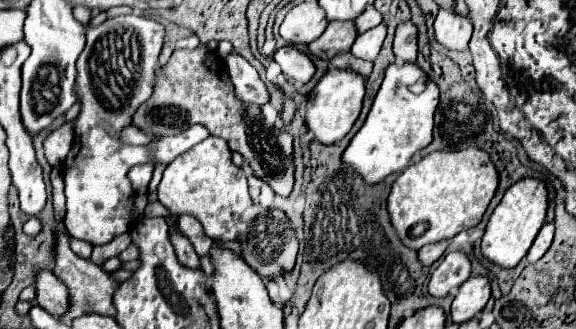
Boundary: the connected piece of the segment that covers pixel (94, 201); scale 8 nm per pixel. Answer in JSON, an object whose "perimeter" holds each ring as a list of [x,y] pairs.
{"perimeter":[[[116,16],[110,20],[104,20],[100,26],[88,28],[86,32],[86,48],[82,56],[78,58],[78,88],[76,94],[82,100],[82,110],[78,114],[76,122],[76,136],[70,154],[64,162],[64,182],[66,182],[66,216],[64,226],[68,234],[72,234],[78,240],[86,240],[92,246],[108,244],[116,236],[128,232],[130,222],[130,210],[132,210],[132,186],[126,178],[126,172],[136,164],[170,164],[176,156],[188,152],[198,142],[206,140],[210,134],[202,126],[190,126],[186,132],[180,132],[176,136],[162,136],[158,140],[150,140],[144,146],[124,146],[118,142],[118,134],[124,126],[130,124],[130,116],[134,114],[134,108],[138,104],[146,102],[152,92],[152,80],[154,80],[154,68],[158,54],[164,44],[164,26],[152,18],[144,16]]]}

